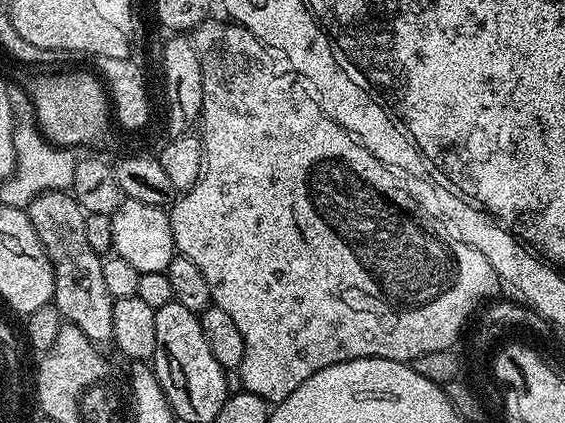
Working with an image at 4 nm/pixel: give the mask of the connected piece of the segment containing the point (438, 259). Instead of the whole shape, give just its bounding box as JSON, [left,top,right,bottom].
[169,16,501,404]

